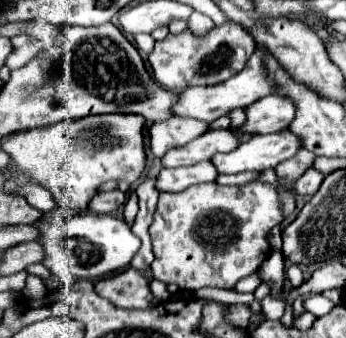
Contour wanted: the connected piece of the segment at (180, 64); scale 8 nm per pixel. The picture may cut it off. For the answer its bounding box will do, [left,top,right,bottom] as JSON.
[148,22,254,92]

